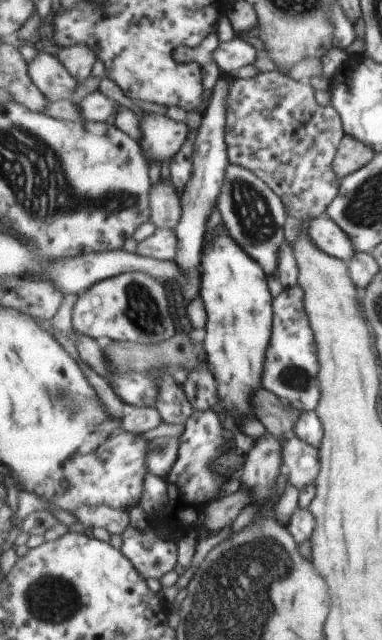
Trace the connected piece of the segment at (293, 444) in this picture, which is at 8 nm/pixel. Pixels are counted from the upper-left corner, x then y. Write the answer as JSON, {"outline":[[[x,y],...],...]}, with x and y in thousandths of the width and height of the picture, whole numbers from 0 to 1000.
{"outline":[[[754,680],[738,694],[741,723],[757,733],[759,756],[785,769],[801,761],[812,764],[812,758],[830,755],[843,733],[838,700],[798,692],[770,680]]]}

